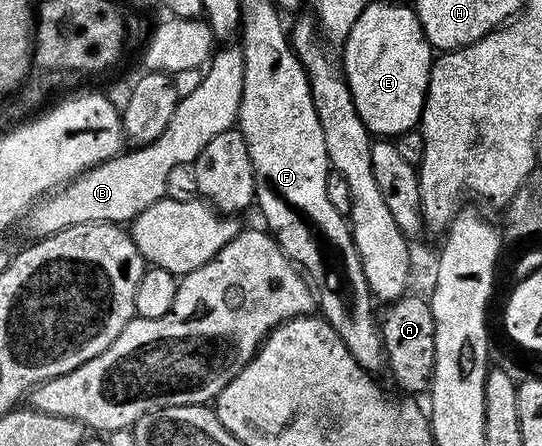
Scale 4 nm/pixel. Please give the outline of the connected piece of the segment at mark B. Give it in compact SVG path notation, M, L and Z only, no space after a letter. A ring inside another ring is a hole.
M219 47L205 69L206 77L187 96L185 93L179 99L172 122L168 122L164 134L150 144L130 150L134 152L123 151L111 160L88 169L69 184L39 200L24 220L31 237L50 236L73 224L113 222L122 226L148 210L148 206L157 200L163 199L167 195L166 183L170 175L181 164L193 165L208 142L216 138L216 134L229 132L237 125L240 98L244 90L244 64L241 47Z

